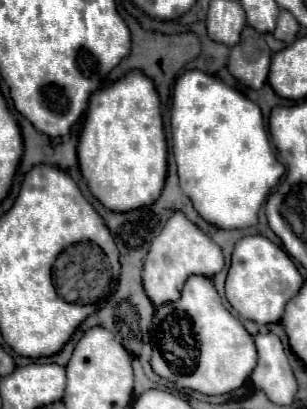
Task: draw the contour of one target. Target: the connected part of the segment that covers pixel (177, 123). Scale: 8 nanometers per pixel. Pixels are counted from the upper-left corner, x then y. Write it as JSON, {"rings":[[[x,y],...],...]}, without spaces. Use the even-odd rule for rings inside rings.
{"rings":[[[185,71],[173,87],[173,153],[179,169],[183,193],[191,199],[195,211],[219,229],[245,229],[257,225],[257,215],[269,197],[269,191],[283,177],[285,167],[277,161],[263,125],[263,115],[257,103],[247,99],[237,89],[231,89],[221,79],[203,71]]]}

